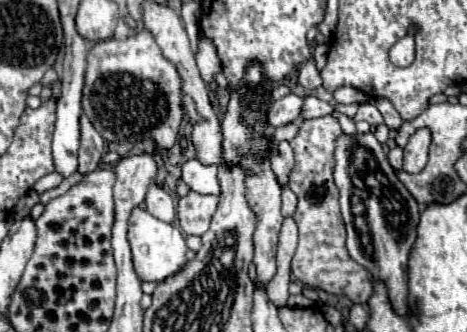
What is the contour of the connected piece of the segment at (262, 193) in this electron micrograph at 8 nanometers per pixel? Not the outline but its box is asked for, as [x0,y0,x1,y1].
[246,161,282,289]

